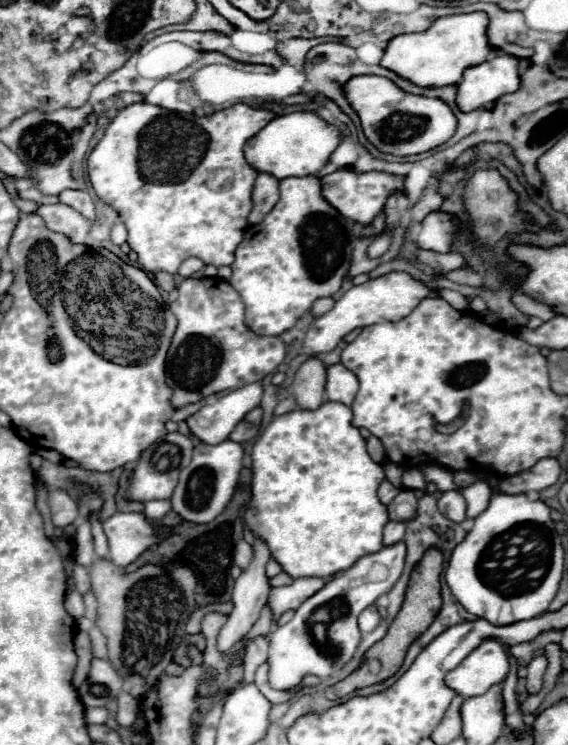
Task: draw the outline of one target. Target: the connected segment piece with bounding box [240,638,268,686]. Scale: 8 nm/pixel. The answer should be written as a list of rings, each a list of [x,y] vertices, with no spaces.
[[[256,638],[248,650],[246,650],[246,656],[244,656],[244,678],[240,682],[240,686],[246,686],[254,680],[254,672],[256,668],[266,662],[268,658],[268,638]]]

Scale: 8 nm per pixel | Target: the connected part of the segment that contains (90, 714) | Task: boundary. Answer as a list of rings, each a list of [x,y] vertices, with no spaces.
[[[86,708],[84,710],[84,720],[86,724],[104,724],[108,718],[106,708]]]

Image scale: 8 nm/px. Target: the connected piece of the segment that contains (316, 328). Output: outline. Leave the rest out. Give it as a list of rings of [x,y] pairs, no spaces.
[[[390,272],[380,278],[368,280],[360,286],[352,286],[334,304],[334,308],[328,314],[316,318],[310,324],[304,344],[312,350],[312,354],[326,354],[336,348],[338,340],[342,340],[348,332],[352,332],[356,328],[364,328],[364,326],[370,326],[370,324],[376,324],[382,320],[398,322],[398,320],[406,318],[428,296],[430,296],[430,288],[424,282],[412,278],[408,272]]]

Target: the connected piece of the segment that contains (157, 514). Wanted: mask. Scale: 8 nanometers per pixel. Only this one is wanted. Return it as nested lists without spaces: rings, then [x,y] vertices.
[[[146,502],[144,504],[144,516],[148,522],[158,522],[168,512],[170,512],[170,502]]]

